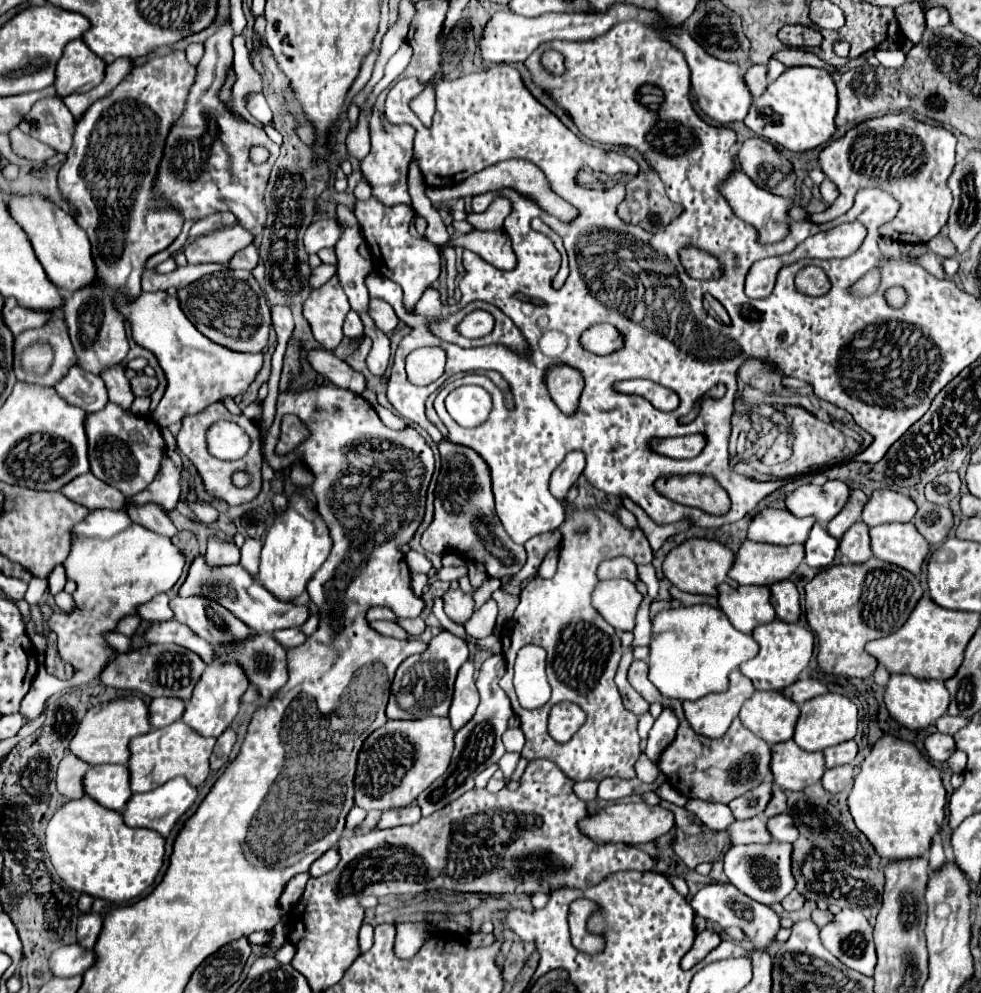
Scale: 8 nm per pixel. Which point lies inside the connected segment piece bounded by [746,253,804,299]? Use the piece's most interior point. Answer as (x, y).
(762, 277)

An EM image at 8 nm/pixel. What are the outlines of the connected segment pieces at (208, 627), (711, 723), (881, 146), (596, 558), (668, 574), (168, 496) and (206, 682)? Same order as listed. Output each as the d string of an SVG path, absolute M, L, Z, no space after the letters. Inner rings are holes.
M180 597L170 599L174 617L196 631L210 643L230 643L250 637L254 631L244 625L236 615L228 613L220 603L208 601L208 597Z
M732 671L728 691L706 695L696 701L684 701L684 715L696 733L706 737L722 737L752 693L752 681L740 671Z
M908 113L868 119L856 125L856 129L850 129L844 137L830 141L820 151L820 169L836 183L840 197L826 211L810 215L810 219L832 221L852 207L854 195L860 187L882 187L900 201L900 211L892 221L880 227L880 235L892 237L898 243L928 243L948 221L952 193L946 187L946 179L956 163L954 149L956 137L952 131L946 131L942 125L918 121ZM840 151L844 153L840 155Z
M570 505L570 513L566 517L566 521L558 527L558 531L562 533L562 543L560 543L560 557L558 557L558 571L552 579L540 579L540 577L532 577L520 591L520 603L514 611L514 617L510 623L506 623L502 627L500 639L502 639L502 651L504 651L504 659L506 659L506 673L500 679L500 687L504 689L504 693L510 697L512 701L512 709L514 713L520 717L520 729L524 731L526 737L526 745L522 749L522 757L524 759L552 759L564 775L568 775L574 781L602 781L606 777L620 777L620 779L634 779L634 763L640 757L640 737L636 733L636 717L624 709L622 705L622 697L618 693L618 687L614 683L614 675L622 657L622 645L620 645L620 637L616 633L616 629L612 629L612 625L608 625L600 613L596 613L590 605L590 593L594 589L594 585L598 583L596 577L596 567L600 561L604 559L612 559L618 555L630 557L636 565L640 563L650 563L652 561L652 549L650 543L646 539L646 535L642 533L642 529L626 529L614 515L602 511L602 509L594 509L594 507L584 507L578 509L574 505ZM586 525L586 533L584 535L576 535L576 529ZM528 645L540 645L548 651L548 681L552 685L552 699L534 711L526 711L520 707L514 685L512 685L512 667L514 667L515 659L518 651ZM560 701L574 701L576 705L584 707L586 713L586 723L582 725L582 729L574 735L574 739L570 739L568 743L558 743L548 735L548 713L552 709L552 705L560 703Z
M686 539L684 543L680 543L678 547L674 547L664 563L662 563L662 571L664 571L664 577L676 585L678 589L686 591L686 593L704 593L704 595L716 595L716 585L720 583L728 583L728 585L736 585L730 577L728 577L728 571L734 563L734 553L714 541L714 539Z
M166 451L158 477L142 493L130 497L130 503L134 503L134 505L156 503L156 505L172 511L180 499L180 485L178 485L180 471L182 471L180 455L176 451Z
M214 661L212 665L206 667L202 679L196 683L194 693L190 697L190 701L186 703L186 711L182 721L196 733L204 735L204 737L220 737L222 731L232 723L232 719L238 713L238 703L240 703L240 695L248 689L248 679L244 675L244 671L236 665L224 665L220 661Z

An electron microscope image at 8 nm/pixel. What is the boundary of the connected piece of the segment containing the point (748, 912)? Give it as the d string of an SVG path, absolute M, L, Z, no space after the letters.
M712 883L712 885L702 887L692 897L690 905L696 911L696 915L702 915L704 919L710 919L714 923L720 923L722 927L730 927L730 925L740 927L756 951L768 949L780 931L780 917L768 905L762 905L762 903L746 897L730 883Z

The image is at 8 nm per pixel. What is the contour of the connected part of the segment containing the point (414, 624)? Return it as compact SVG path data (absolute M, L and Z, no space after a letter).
M416 617L416 619L398 619L396 621L408 635L412 635L412 637L418 637L422 631L424 631L424 621L420 619L420 617Z

